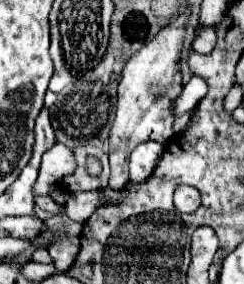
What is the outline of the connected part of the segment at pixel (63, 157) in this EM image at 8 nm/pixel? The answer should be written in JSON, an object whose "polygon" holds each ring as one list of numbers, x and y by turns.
{"polygon":[[57,143,53,151,47,151,43,155,39,179,35,183,35,195,49,195,61,185,63,177,73,175,75,169,77,169,77,163,73,157,73,149,65,147,63,143]]}

